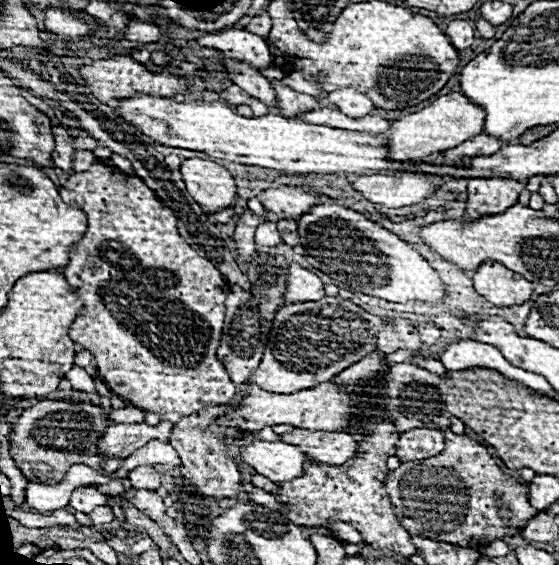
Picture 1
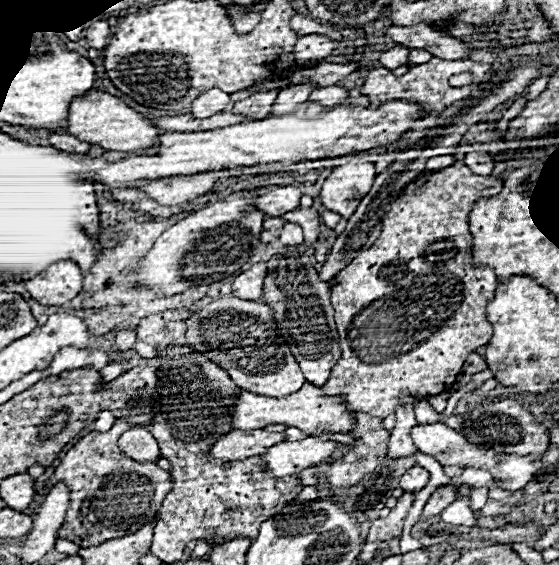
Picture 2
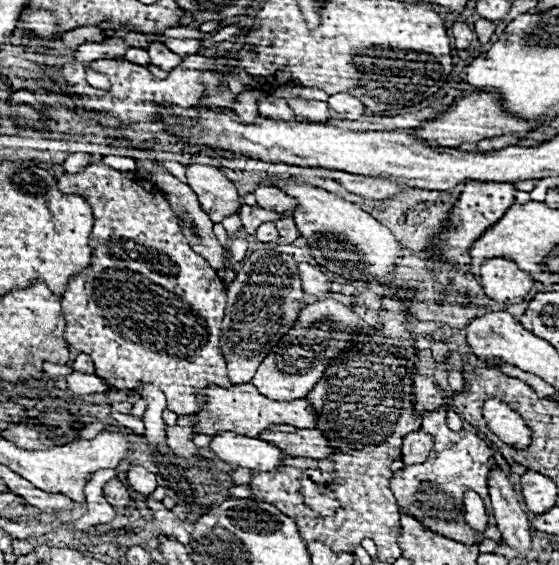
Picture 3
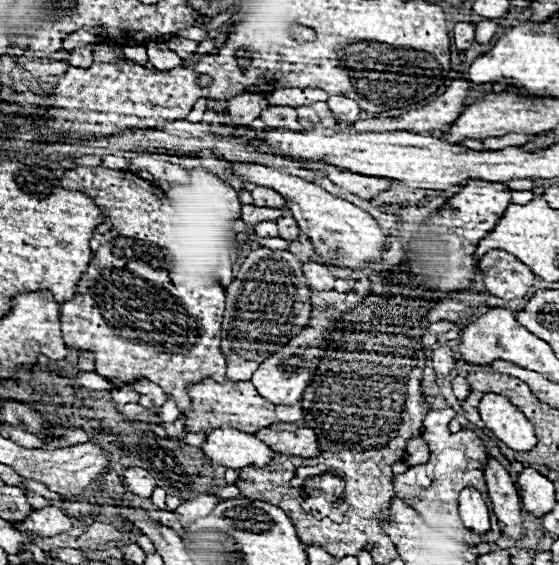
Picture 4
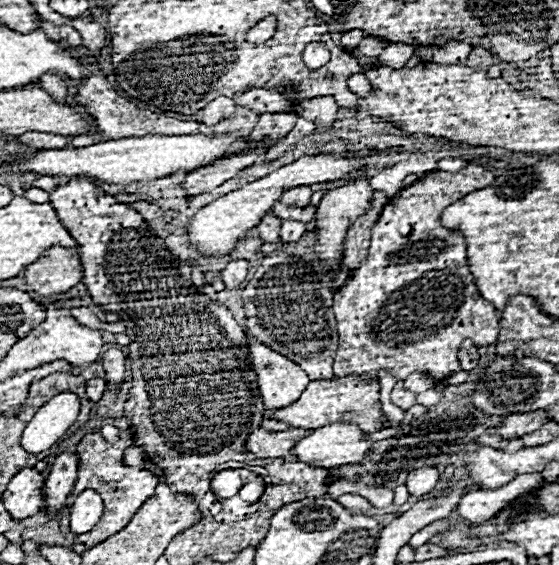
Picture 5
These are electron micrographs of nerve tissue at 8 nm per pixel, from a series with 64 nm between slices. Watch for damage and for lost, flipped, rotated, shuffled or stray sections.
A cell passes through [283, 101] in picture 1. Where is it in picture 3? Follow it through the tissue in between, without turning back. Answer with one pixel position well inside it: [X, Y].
[306, 111]

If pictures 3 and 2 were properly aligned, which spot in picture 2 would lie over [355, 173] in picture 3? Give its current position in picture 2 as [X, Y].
[203, 173]

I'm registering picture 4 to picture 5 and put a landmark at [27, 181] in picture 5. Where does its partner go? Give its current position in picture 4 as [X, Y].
[531, 181]

